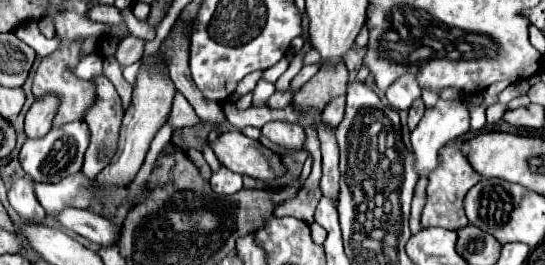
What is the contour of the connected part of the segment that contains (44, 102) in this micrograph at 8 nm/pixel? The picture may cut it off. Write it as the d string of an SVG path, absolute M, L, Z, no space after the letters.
M48 92L30 106L26 114L26 136L40 138L52 128L52 118L56 116L60 106L60 96L56 92Z

